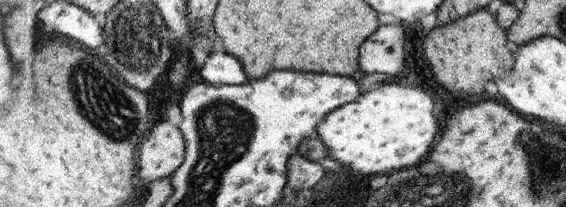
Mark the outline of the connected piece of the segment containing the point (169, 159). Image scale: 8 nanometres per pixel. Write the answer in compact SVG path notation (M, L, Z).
M168 120L156 124L144 143L139 156L140 182L170 178L187 158L187 141L181 129Z

